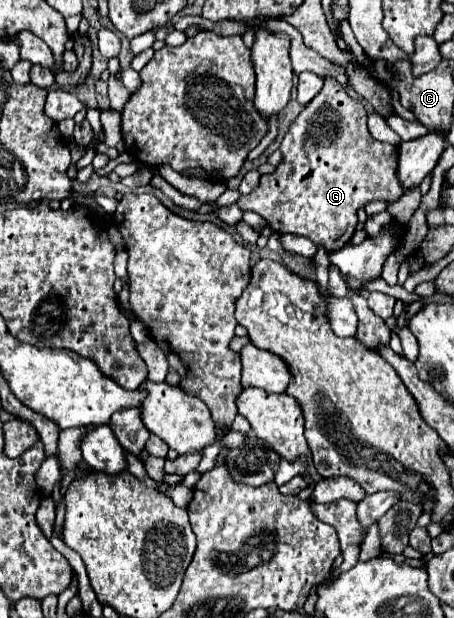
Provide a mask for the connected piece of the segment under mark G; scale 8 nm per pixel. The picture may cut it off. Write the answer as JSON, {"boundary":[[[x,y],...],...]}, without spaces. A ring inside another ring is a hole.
{"boundary":[[[324,77],[322,91],[296,117],[280,145],[280,151],[284,155],[284,161],[276,167],[276,171],[272,175],[262,175],[260,185],[244,199],[238,199],[236,205],[242,211],[254,211],[264,217],[272,231],[304,235],[312,239],[316,247],[326,247],[328,253],[342,249],[352,239],[358,223],[356,211],[360,207],[374,199],[396,201],[404,193],[396,177],[398,147],[380,143],[370,135],[362,103],[348,97],[348,93],[338,81],[334,81],[334,77]]]}

